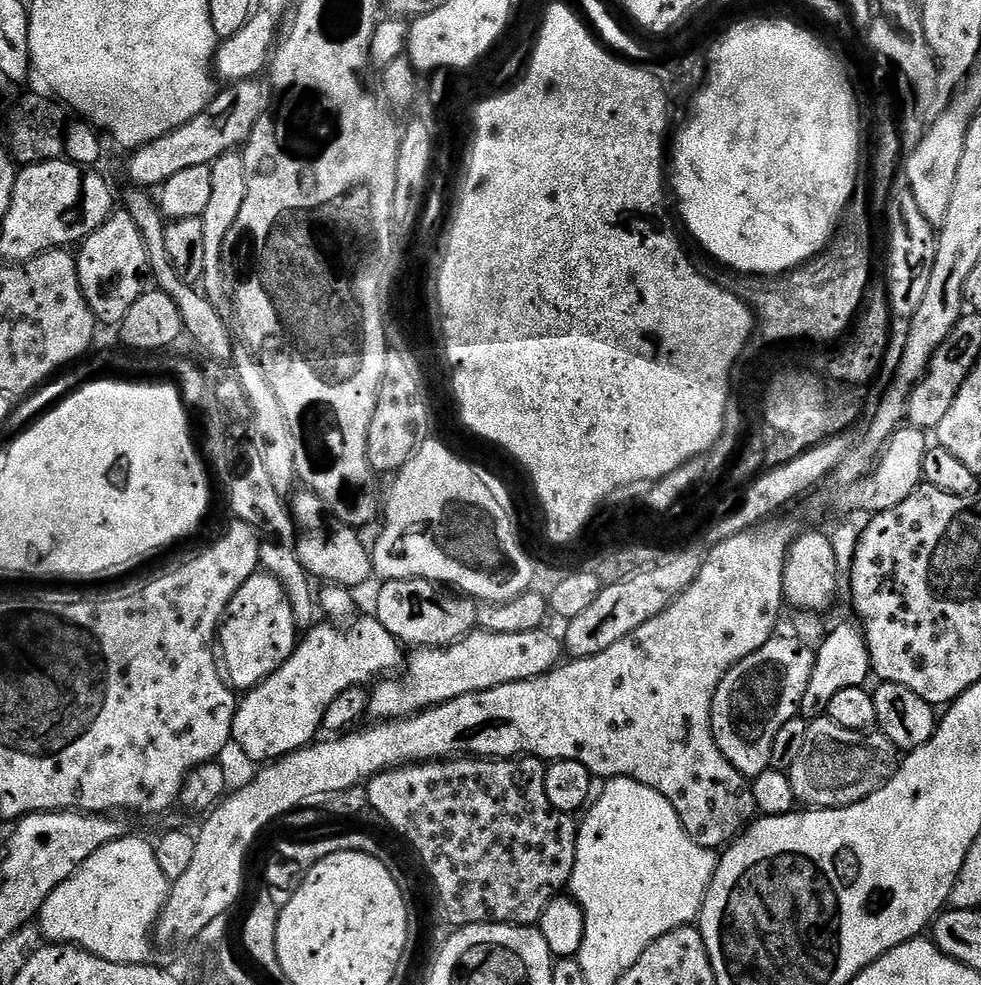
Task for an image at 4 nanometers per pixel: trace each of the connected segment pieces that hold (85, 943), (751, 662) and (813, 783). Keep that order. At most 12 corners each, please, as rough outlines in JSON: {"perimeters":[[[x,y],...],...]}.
{"perimeters":[[[102,846],[42,906],[45,941],[146,964],[170,882]],[[777,635],[712,699],[718,750],[755,778],[799,713],[816,653]],[[821,718],[786,775],[809,809],[845,808],[896,772],[879,730]]]}

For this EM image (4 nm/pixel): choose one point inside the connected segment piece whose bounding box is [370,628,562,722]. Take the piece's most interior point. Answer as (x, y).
(481, 660)

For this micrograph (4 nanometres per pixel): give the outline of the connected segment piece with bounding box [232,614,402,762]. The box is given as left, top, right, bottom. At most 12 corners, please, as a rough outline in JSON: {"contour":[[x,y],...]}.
{"contour":[[375,614],[307,629],[243,693],[232,740],[271,762],[321,735],[342,690],[401,667]]}

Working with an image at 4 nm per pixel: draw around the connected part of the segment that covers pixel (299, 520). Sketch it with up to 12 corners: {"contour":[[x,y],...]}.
{"contour":[[316,493],[291,497],[309,576],[357,590],[371,551]]}

